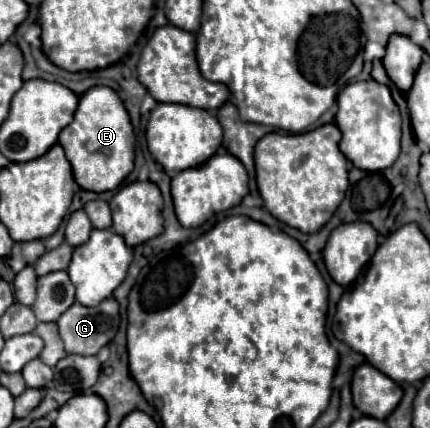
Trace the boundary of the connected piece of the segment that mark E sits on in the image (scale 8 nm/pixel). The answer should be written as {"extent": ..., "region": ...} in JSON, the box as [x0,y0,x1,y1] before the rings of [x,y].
{"extent":[59,87,135,193],"region":[[[91,87],[79,97],[75,119],[59,133],[59,143],[73,167],[75,181],[87,191],[101,193],[117,189],[133,171],[135,135],[131,119],[111,87]]]}

